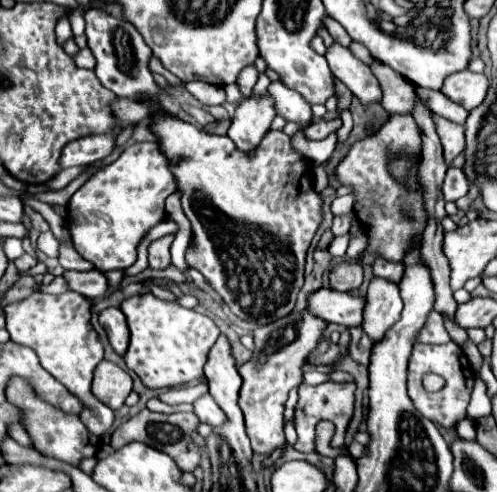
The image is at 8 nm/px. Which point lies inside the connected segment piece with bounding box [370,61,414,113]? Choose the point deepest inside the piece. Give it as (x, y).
(398, 98)

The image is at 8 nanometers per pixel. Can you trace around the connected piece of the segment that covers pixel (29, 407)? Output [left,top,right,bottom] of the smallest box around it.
[8,377,90,465]

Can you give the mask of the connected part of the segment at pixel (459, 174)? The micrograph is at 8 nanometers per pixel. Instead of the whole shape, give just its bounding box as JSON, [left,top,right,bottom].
[442,167,470,201]

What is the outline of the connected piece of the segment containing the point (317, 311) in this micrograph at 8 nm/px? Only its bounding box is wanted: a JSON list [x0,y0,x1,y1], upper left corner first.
[308,287,366,329]

